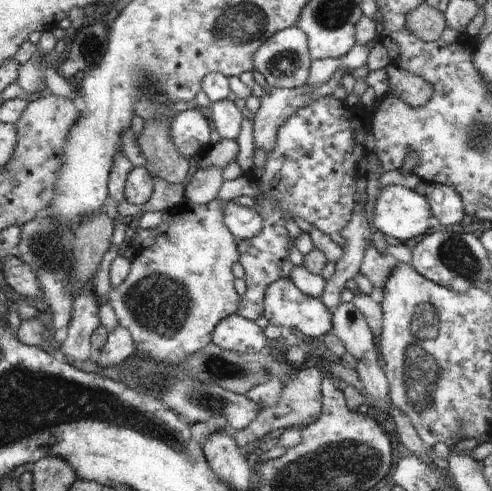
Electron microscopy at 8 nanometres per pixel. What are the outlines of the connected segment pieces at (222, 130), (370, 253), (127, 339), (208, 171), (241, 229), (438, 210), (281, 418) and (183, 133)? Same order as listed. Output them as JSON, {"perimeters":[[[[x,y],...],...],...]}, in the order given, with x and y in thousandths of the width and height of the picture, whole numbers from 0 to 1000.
{"perimeters":[[[[457,200],[441,208],[427,208],[423,218],[429,253],[437,257],[435,273],[441,283],[461,283],[476,289],[480,277],[486,277],[492,240],[478,212]]],[[[746,497],[730,540],[730,558],[754,578],[758,595],[752,603],[774,601],[774,591],[789,570],[791,554],[803,546],[807,530],[801,521],[778,525],[756,497]]],[[[240,664],[220,684],[213,705],[195,719],[193,735],[205,749],[226,749],[254,737],[276,717],[276,701],[266,676],[254,664]]],[[[429,338],[429,342],[404,344],[392,352],[374,385],[376,409],[388,411],[396,420],[433,409],[455,369],[451,348],[453,342]]],[[[480,407],[457,409],[449,424],[449,452],[457,464],[484,489],[514,485],[530,468],[530,444],[512,422],[496,422]]],[[[888,373],[860,375],[856,395],[870,407],[880,450],[909,460],[941,448],[939,407],[921,383]]],[[[632,745],[620,754],[600,749],[596,762],[583,770],[583,778],[573,782],[571,802],[567,802],[567,819],[559,827],[533,831],[526,847],[518,847],[518,855],[510,855],[510,864],[502,864],[502,872],[494,876],[463,874],[463,882],[476,892],[478,904],[490,912],[498,904],[510,904],[518,896],[526,896],[530,888],[555,880],[555,876],[575,876],[575,872],[614,872],[636,864],[648,843],[652,843],[652,774],[669,770],[663,758],[652,758],[642,745]]],[[[402,220],[356,230],[348,251],[348,277],[364,314],[380,326],[404,318],[404,293],[421,293],[425,277],[433,275],[425,273],[421,244],[404,232]]]]}

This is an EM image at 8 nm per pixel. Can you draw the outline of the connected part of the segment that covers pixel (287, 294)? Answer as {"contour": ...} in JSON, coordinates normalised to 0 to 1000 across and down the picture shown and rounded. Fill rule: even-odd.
{"contour":[[[583,564],[559,570],[539,587],[533,646],[543,652],[545,660],[569,666],[581,664],[600,676],[612,678],[624,686],[626,699],[632,703],[646,697],[657,680],[675,676],[669,631],[652,619],[646,607],[632,607],[632,603],[620,603],[616,595],[608,595]]]}

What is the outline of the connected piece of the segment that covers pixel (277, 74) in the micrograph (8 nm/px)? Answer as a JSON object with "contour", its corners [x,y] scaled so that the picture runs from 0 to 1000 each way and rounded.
{"contour":[[[583,55],[535,84],[516,112],[516,143],[522,143],[547,177],[565,181],[608,179],[620,173],[630,136],[622,73],[604,55]]]}

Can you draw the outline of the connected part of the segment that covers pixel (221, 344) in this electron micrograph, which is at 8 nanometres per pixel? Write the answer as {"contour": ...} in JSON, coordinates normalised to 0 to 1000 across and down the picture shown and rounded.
{"contour":[[[480,640],[459,644],[435,666],[433,701],[455,715],[498,721],[530,715],[549,695],[516,654]]]}

